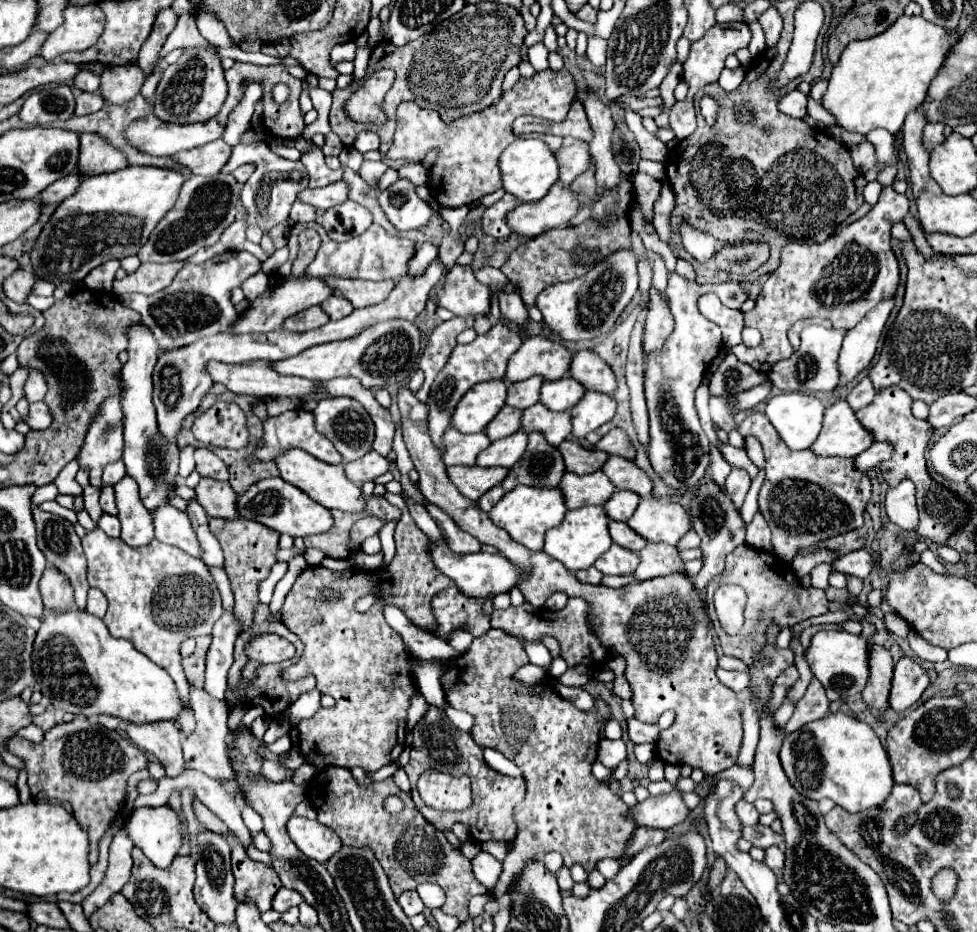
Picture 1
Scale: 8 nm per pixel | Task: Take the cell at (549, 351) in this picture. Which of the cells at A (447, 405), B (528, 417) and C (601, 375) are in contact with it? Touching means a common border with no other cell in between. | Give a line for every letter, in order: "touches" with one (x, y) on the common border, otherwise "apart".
A: touches (511, 357)
B: apart
C: touches (570, 363)

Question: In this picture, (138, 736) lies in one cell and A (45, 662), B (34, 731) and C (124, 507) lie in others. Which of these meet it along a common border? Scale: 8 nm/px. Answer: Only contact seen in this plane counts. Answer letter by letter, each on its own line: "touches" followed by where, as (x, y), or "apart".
A: touches (151, 722)
B: apart
C: apart

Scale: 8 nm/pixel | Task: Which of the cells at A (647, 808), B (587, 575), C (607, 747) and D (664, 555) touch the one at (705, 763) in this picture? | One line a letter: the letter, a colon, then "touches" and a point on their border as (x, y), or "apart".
A: apart
B: touches (586, 582)
C: apart
D: touches (660, 576)

